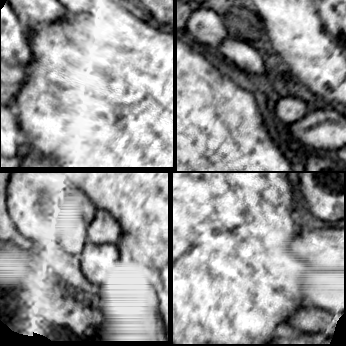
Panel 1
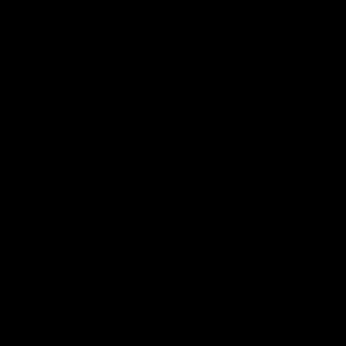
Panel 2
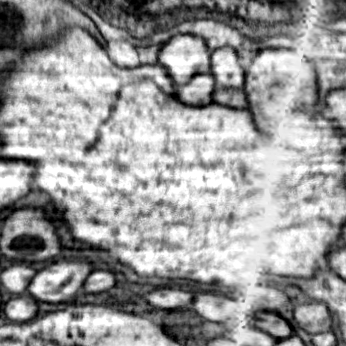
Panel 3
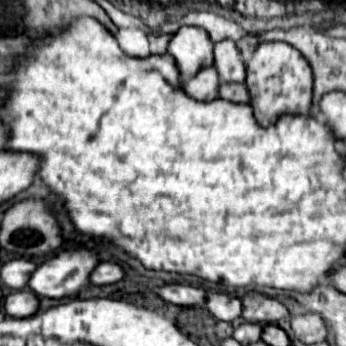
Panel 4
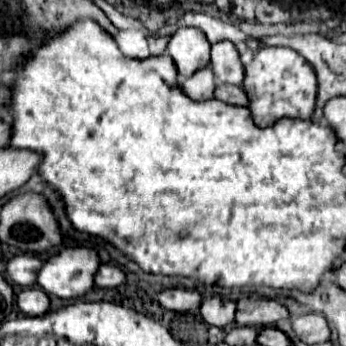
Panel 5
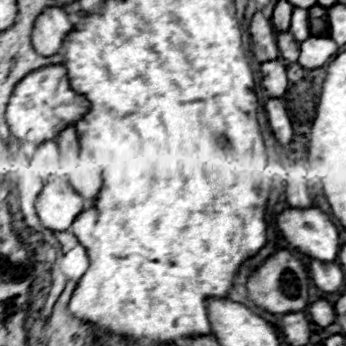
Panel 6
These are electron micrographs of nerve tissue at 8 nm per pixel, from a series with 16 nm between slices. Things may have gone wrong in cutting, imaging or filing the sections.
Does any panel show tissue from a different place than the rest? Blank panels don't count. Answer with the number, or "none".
none

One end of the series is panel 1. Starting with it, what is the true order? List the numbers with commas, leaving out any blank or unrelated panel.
1, 3, 4, 5, 6

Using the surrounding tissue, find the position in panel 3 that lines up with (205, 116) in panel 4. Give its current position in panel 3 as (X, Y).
(200, 120)

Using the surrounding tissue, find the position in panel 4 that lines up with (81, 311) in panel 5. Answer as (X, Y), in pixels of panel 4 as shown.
(72, 309)

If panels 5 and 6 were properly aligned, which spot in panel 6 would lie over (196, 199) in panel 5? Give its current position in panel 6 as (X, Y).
(190, 142)

